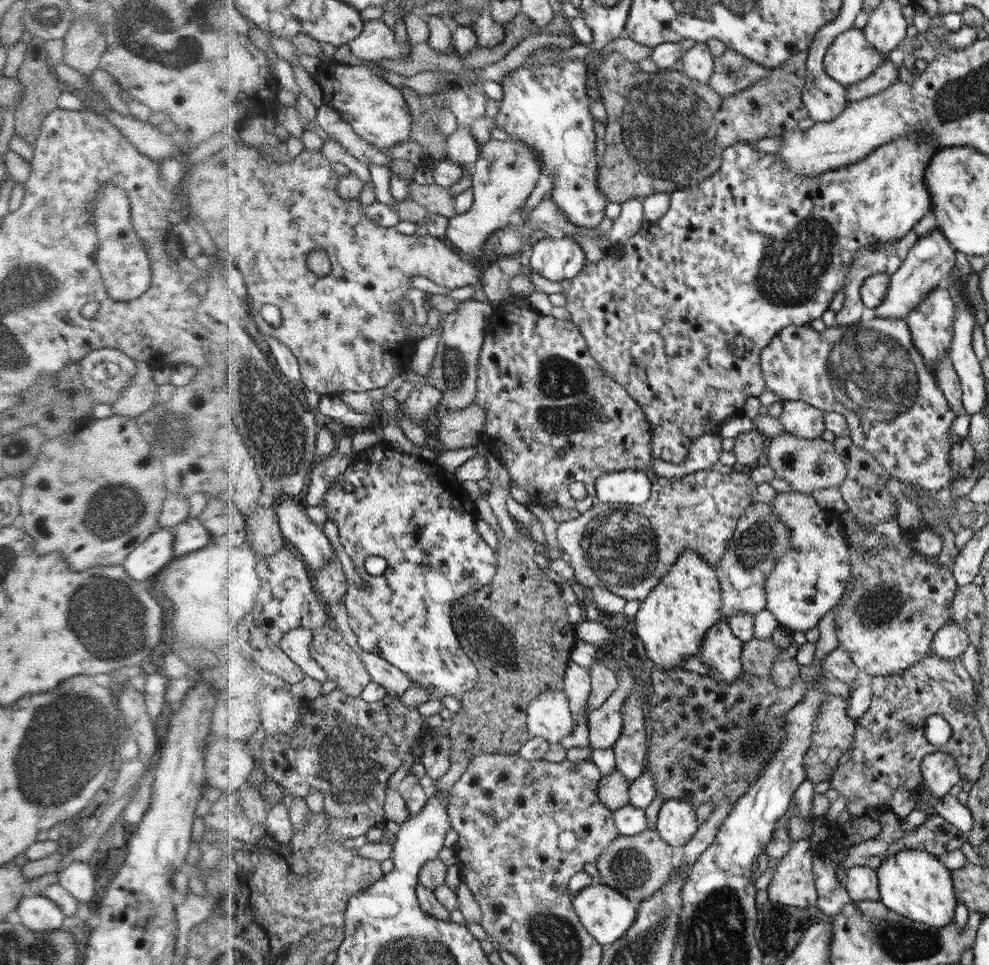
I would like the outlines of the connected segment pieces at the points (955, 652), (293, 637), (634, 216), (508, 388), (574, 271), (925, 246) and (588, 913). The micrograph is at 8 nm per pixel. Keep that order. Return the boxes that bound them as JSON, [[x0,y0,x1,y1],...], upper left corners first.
[[930,621,969,659],[283,629,329,683],[608,199,643,244],[476,302,652,513],[530,234,586,280],[873,227,963,318],[574,884,636,946]]

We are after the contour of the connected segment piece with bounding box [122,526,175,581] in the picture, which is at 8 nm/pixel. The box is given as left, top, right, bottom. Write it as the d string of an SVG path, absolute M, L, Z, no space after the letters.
M156 526L154 533L148 536L129 554L123 562L124 570L134 580L148 580L150 576L158 576L161 569L170 562L174 556L175 534L171 530Z

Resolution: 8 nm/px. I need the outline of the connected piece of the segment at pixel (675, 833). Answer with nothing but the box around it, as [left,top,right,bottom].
[656,799,698,846]

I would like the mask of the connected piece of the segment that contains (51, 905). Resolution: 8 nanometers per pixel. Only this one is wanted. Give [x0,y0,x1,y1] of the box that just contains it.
[17,894,69,932]

